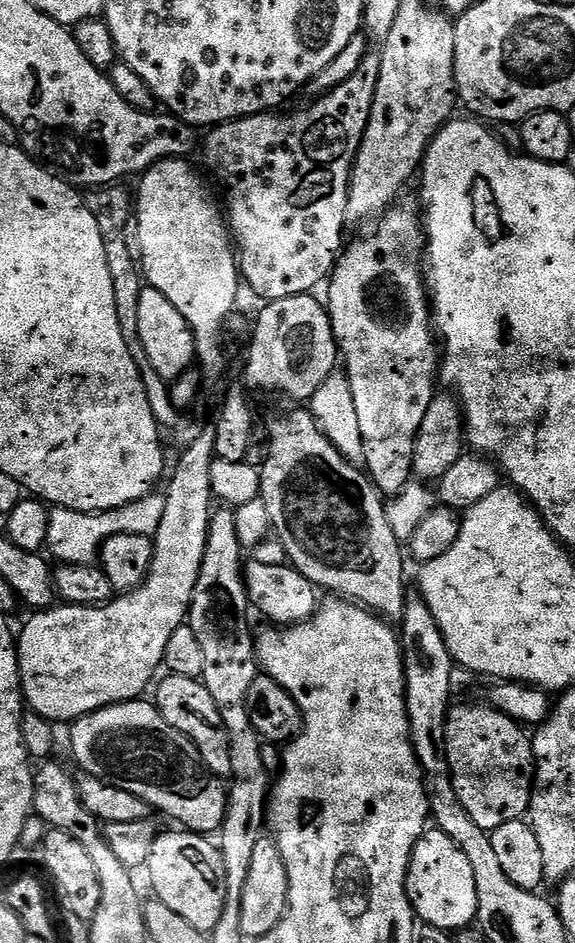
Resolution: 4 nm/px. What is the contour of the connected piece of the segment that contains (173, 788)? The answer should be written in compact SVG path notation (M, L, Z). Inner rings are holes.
M141 698L138 700L127 700L124 704L111 704L105 708L99 708L97 712L91 712L75 721L71 725L72 728L72 756L76 759L76 764L80 767L81 773L93 776L99 780L107 780L108 783L118 786L122 790L126 790L130 794L134 794L138 799L143 800L148 805L149 809L160 812L165 812L172 820L177 820L177 825L183 826L187 831L197 834L212 834L219 829L224 822L224 815L228 809L228 794L226 784L221 777L218 777L209 770L202 762L202 758L198 754L198 750L194 746L194 742L190 742L190 738L183 736L178 730L174 730L174 726L170 726L170 722L166 722L166 718L162 718L160 711L156 709L155 703L149 702L147 699Z

